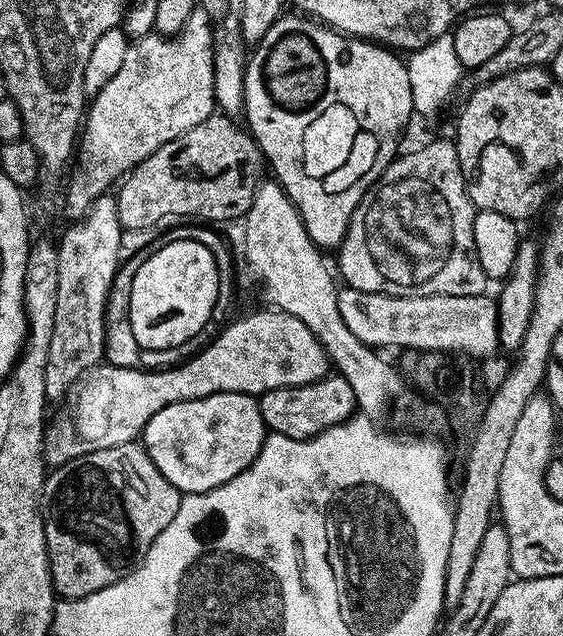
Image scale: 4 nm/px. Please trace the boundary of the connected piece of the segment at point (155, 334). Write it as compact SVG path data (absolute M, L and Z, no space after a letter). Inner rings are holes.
M180 239L143 261L129 294L129 324L133 342L145 350L175 349L205 325L219 297L219 269L211 249L197 240Z

